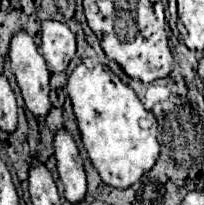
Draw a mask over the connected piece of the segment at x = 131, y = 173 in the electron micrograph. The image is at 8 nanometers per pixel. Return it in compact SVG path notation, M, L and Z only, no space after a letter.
M79 64L67 82L75 120L81 132L81 142L101 180L113 188L129 188L159 158L157 120L147 112L137 94L125 86L105 64L87 68Z

